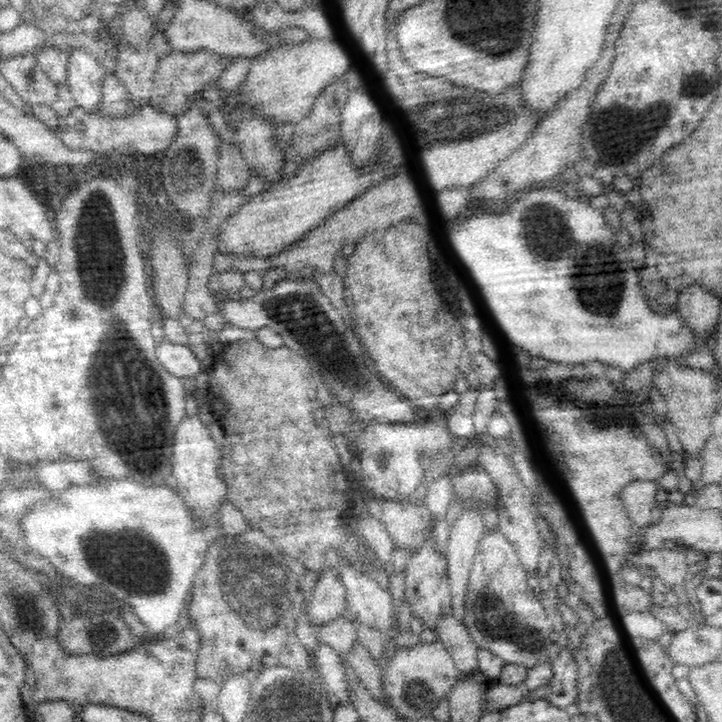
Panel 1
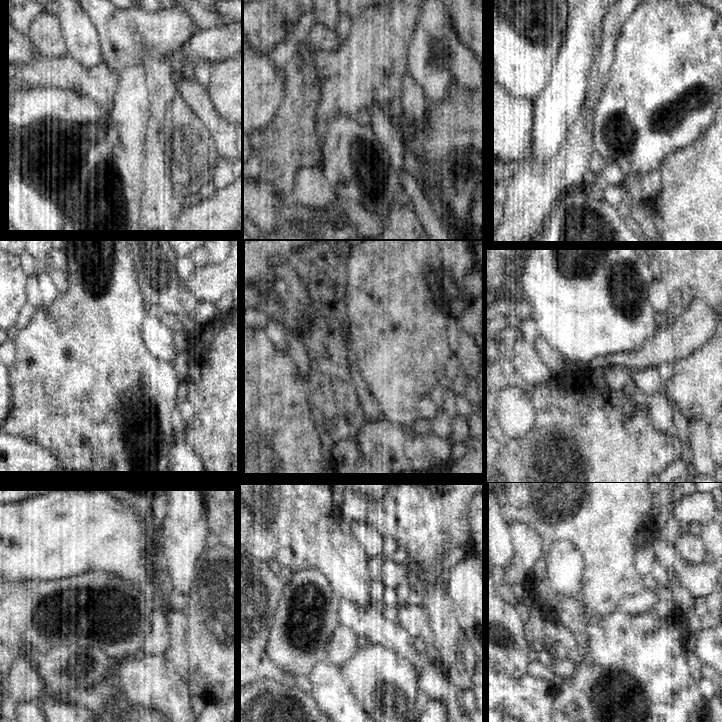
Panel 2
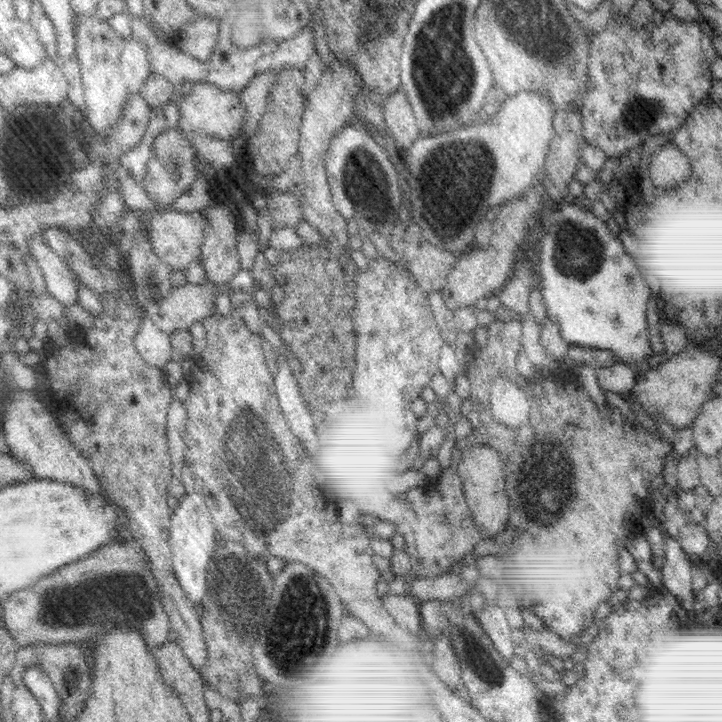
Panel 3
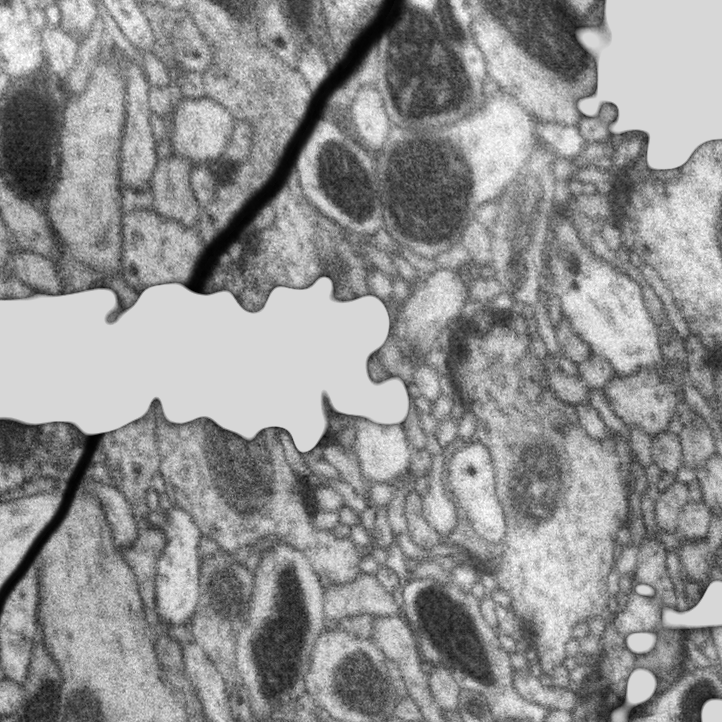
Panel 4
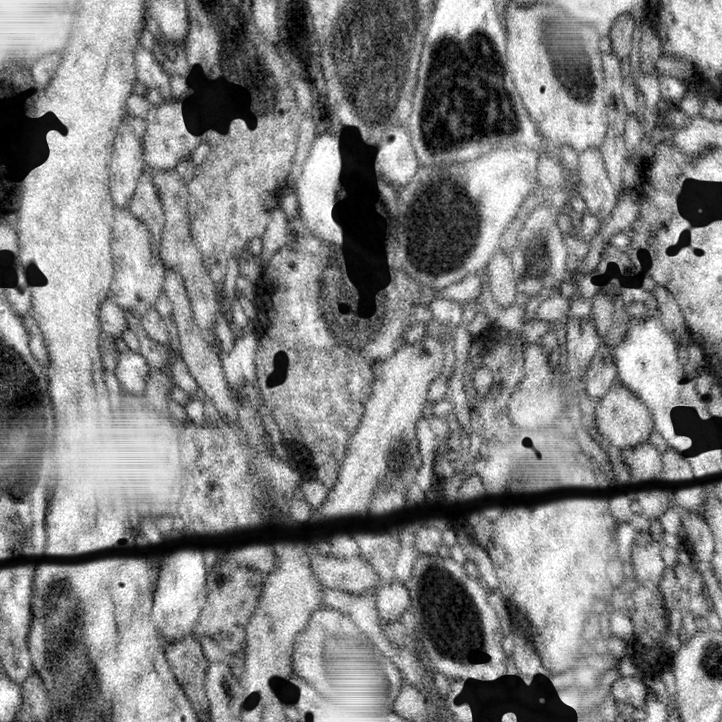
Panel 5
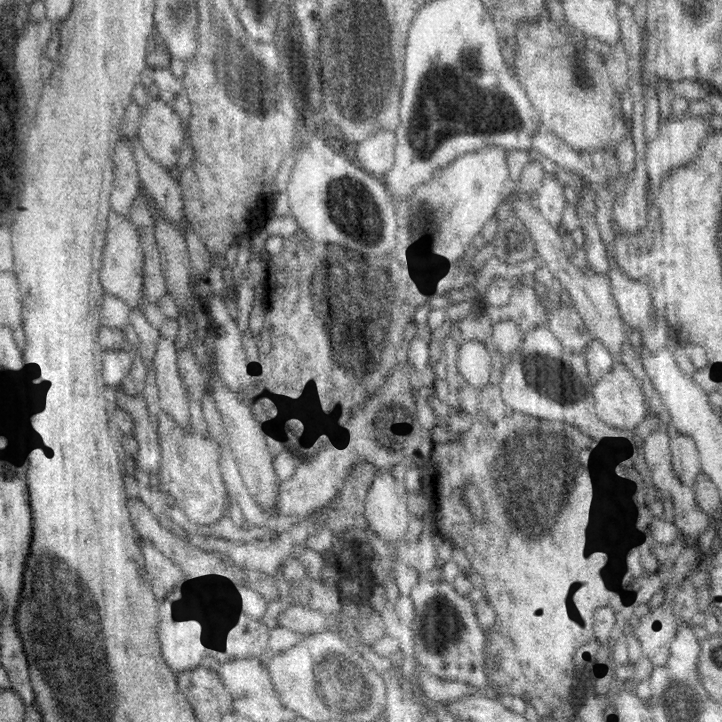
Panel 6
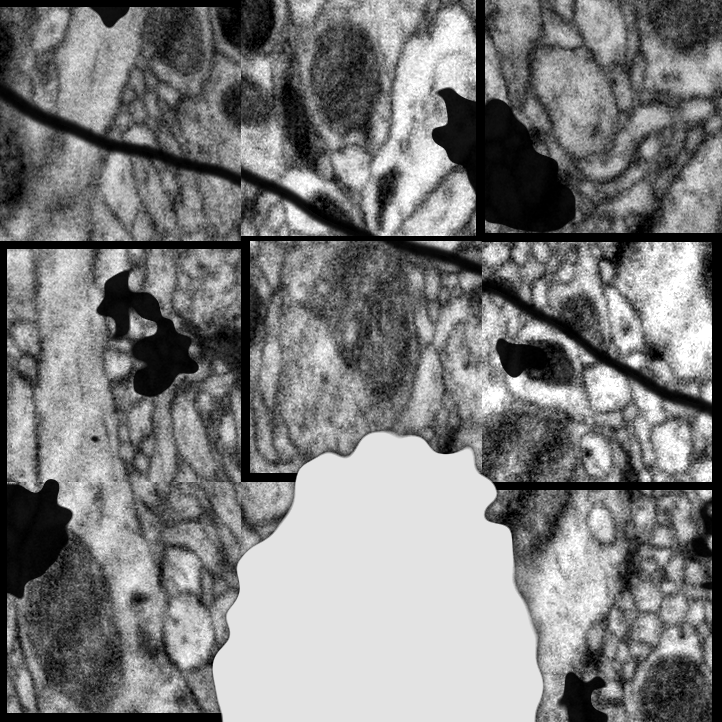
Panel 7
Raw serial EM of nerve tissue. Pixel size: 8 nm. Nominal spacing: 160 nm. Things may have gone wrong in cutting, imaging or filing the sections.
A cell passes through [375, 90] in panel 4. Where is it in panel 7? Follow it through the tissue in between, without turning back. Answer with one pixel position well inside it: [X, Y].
[352, 166]

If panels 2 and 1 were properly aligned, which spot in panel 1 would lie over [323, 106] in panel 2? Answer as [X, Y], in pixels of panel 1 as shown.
[346, 103]

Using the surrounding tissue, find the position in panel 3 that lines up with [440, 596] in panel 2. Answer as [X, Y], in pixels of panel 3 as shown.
[440, 593]

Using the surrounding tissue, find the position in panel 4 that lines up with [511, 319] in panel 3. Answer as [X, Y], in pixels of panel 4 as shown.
[503, 314]

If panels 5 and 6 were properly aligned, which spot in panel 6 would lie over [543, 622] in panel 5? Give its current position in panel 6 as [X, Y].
[540, 634]

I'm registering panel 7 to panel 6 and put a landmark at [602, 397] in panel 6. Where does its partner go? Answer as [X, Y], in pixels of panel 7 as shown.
[598, 383]

